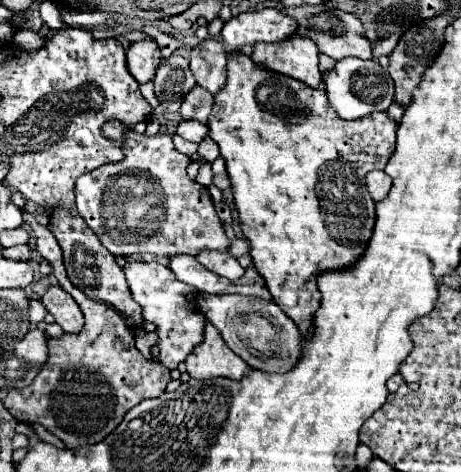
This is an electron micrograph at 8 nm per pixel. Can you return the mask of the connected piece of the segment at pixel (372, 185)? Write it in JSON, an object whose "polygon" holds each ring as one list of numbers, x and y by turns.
{"polygon":[[373,170,367,174,367,190,375,202,383,200,389,194,389,188,391,188,391,178,383,170]]}

